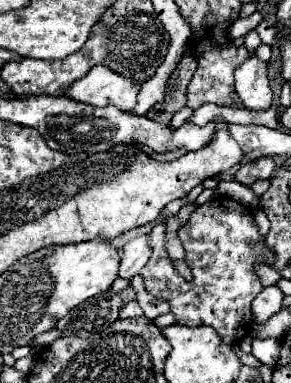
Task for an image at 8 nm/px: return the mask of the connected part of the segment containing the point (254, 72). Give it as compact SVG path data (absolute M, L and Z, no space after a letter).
M249 56L235 72L235 90L247 110L263 112L271 108L273 94L267 78L267 62Z

